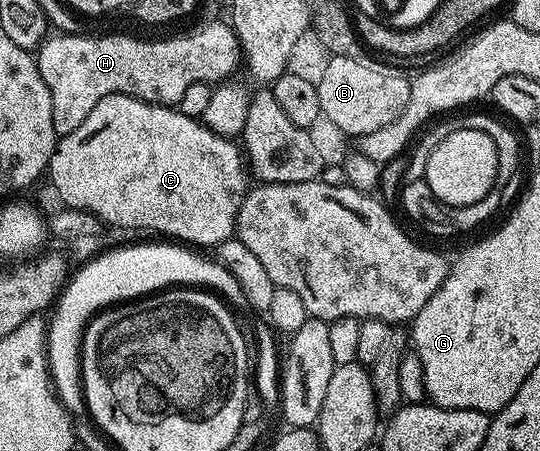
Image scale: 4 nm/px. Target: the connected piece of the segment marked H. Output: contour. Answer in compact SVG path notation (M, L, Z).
M210 21L199 27L195 33L187 37L170 37L167 41L141 41L138 37L121 37L114 33L111 37L84 37L77 33L62 33L61 35L47 36L46 40L36 50L38 70L52 95L52 127L59 138L64 138L84 119L88 119L88 111L100 103L108 95L123 93L146 101L149 105L177 106L187 87L192 83L209 81L221 83L235 76L234 72L240 69L244 58L238 37L229 24L222 21Z

